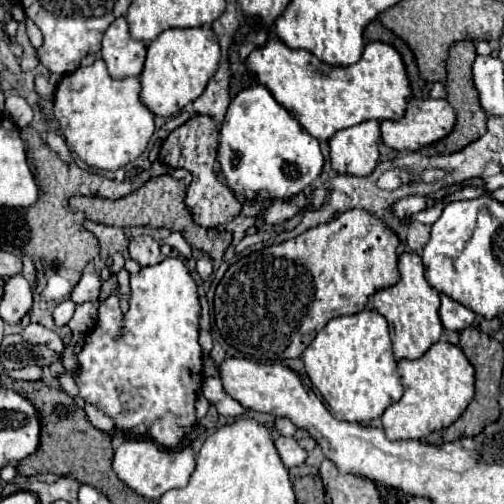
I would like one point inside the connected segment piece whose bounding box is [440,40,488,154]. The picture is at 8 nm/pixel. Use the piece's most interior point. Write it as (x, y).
(470, 118)

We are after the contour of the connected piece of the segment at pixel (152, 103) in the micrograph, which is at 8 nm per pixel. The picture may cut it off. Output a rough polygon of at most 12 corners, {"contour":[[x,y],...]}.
{"contour":[[210,26],[148,44],[142,102],[156,116],[194,102],[220,60]]}

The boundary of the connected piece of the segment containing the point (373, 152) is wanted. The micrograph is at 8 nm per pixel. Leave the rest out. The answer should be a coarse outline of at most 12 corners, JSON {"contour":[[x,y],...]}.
{"contour":[[380,122],[330,138],[340,174],[370,176],[380,162]]}

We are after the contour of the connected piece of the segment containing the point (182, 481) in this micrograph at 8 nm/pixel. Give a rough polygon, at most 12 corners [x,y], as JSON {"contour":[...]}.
{"contour":[[126,438],[112,466],[124,484],[158,500],[184,488],[192,444],[164,448]]}

